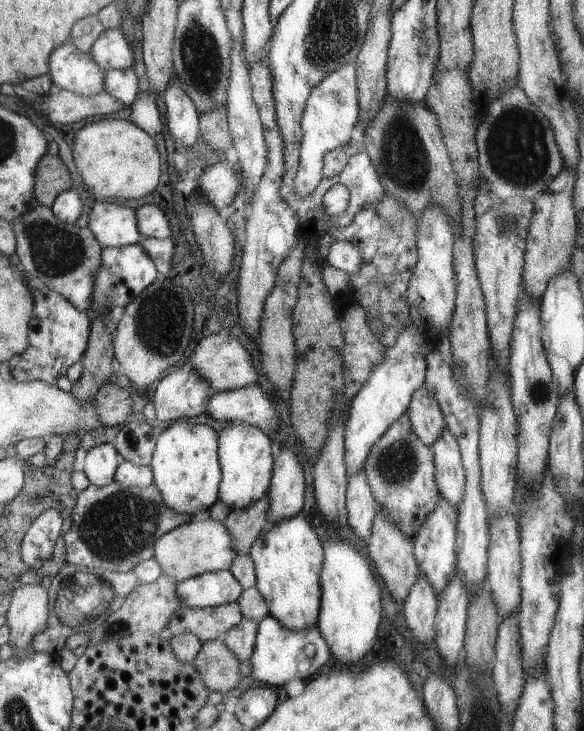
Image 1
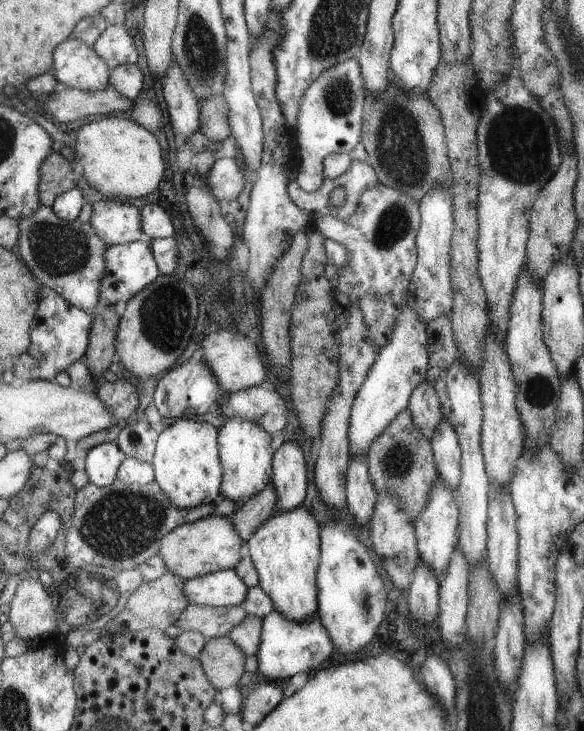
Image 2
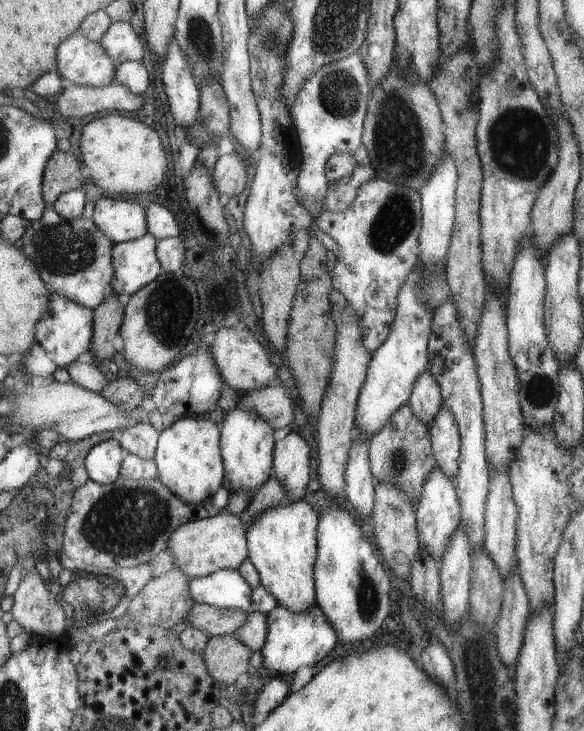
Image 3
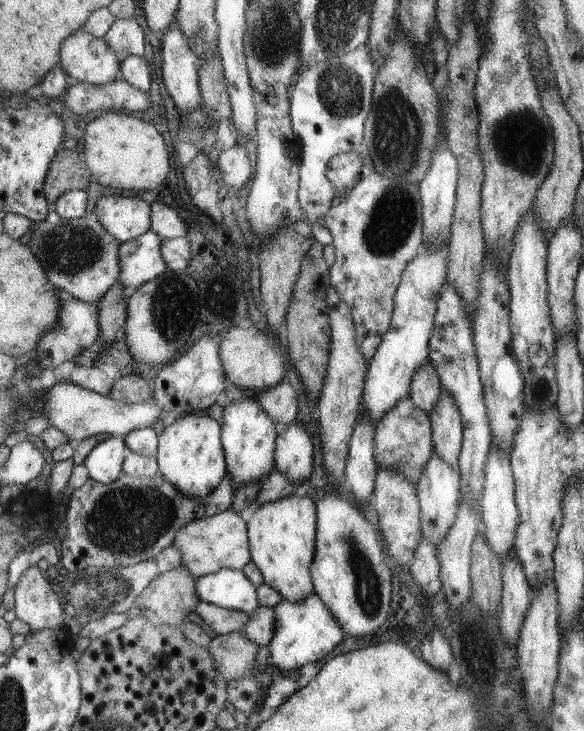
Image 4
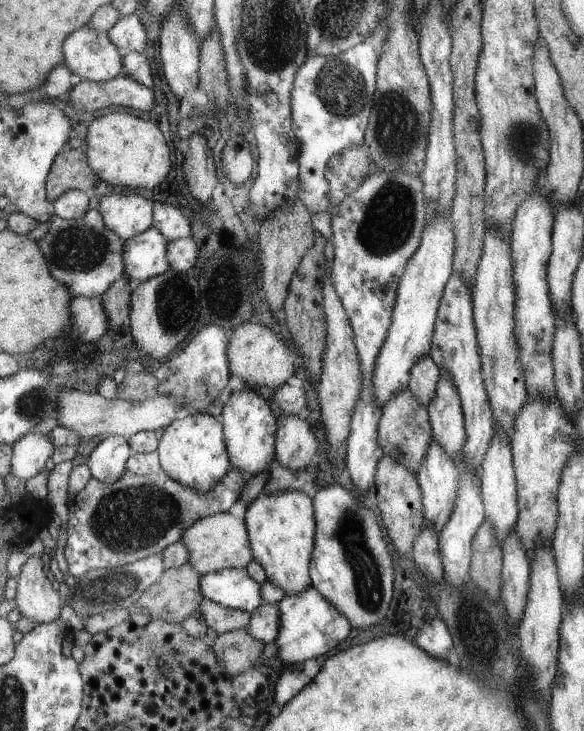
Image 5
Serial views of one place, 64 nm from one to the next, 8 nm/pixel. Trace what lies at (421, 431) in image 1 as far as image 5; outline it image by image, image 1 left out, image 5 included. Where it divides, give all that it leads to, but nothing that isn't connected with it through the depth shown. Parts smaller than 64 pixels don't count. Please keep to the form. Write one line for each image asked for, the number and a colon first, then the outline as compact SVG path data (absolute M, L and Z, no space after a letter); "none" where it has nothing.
2: M423 380L413 390L407 410L411 412L413 424L419 428L419 432L423 432L427 440L431 440L435 434L435 428L443 420L443 412L441 412L441 400L437 398L437 392L427 380Z
3: M425 370L415 382L411 398L409 398L409 406L423 424L429 426L435 420L441 408L441 392L439 392L435 376L429 370Z
4: M427 362L423 364L413 380L411 380L411 394L409 398L413 400L413 404L423 410L423 412L431 412L433 406L439 402L439 396L441 396L441 382L439 382L439 376L435 372L435 368Z
5: M429 354L413 366L411 380L409 380L407 388L413 392L413 396L419 400L421 406L427 408L431 404L431 400L435 398L439 376L441 376L441 370Z

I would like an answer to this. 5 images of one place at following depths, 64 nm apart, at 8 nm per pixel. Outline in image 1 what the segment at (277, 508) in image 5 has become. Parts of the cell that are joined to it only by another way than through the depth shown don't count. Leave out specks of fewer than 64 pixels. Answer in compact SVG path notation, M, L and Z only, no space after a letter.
M301 516L285 518L277 524L269 524L251 542L251 554L257 578L257 590L267 602L267 610L283 626L291 630L313 628L319 622L319 608L323 598L323 586L319 576L323 572L323 550L309 522Z

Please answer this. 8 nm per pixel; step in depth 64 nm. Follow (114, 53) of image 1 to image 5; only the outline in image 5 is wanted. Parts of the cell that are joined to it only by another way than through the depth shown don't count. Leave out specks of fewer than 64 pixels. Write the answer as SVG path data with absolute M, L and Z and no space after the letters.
M135 14L119 18L115 22L115 26L107 30L107 36L119 48L121 56L127 56L131 52L141 54L145 50L145 44L147 44L145 26L139 22L139 18Z

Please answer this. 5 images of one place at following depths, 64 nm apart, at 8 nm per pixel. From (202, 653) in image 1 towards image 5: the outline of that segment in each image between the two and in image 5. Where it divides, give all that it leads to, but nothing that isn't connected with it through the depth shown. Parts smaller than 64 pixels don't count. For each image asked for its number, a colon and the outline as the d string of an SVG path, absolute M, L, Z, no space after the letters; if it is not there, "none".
2: M223 636L207 640L195 660L203 668L209 684L213 684L219 692L223 688L237 686L243 674L245 658L247 656L243 654L243 650L235 646L235 642L231 642L227 636Z
3: M235 636L209 638L201 654L209 668L209 674L223 686L233 686L237 676L249 670L251 648L247 648Z
4: M231 632L209 640L207 650L219 676L227 682L237 682L245 670L255 666L255 652L259 646L247 640L241 632Z
5: M235 630L219 634L215 640L209 642L209 646L215 650L223 668L231 676L239 676L261 662L261 652L265 644L253 638L247 630Z

